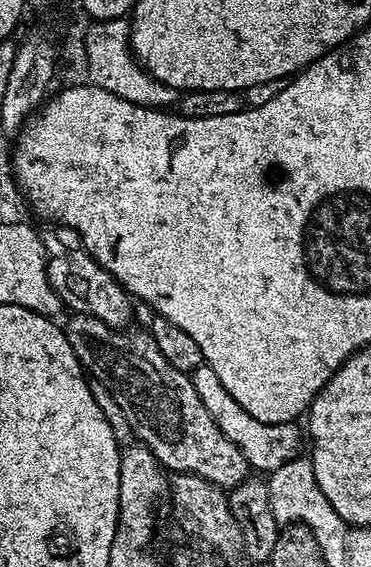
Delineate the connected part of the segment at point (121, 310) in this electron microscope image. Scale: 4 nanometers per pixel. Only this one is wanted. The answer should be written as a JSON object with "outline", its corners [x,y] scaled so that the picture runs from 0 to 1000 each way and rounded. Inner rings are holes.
{"outline":[[[140,395],[127,404],[129,407],[116,407],[113,418],[127,455],[132,501],[162,524],[170,538],[186,549],[253,557],[275,564],[275,571],[310,582],[353,577],[361,527],[337,511],[334,503],[307,487],[296,487],[286,473],[261,466],[253,451],[243,451],[243,444],[221,430],[210,409],[199,409],[199,402]]]}

